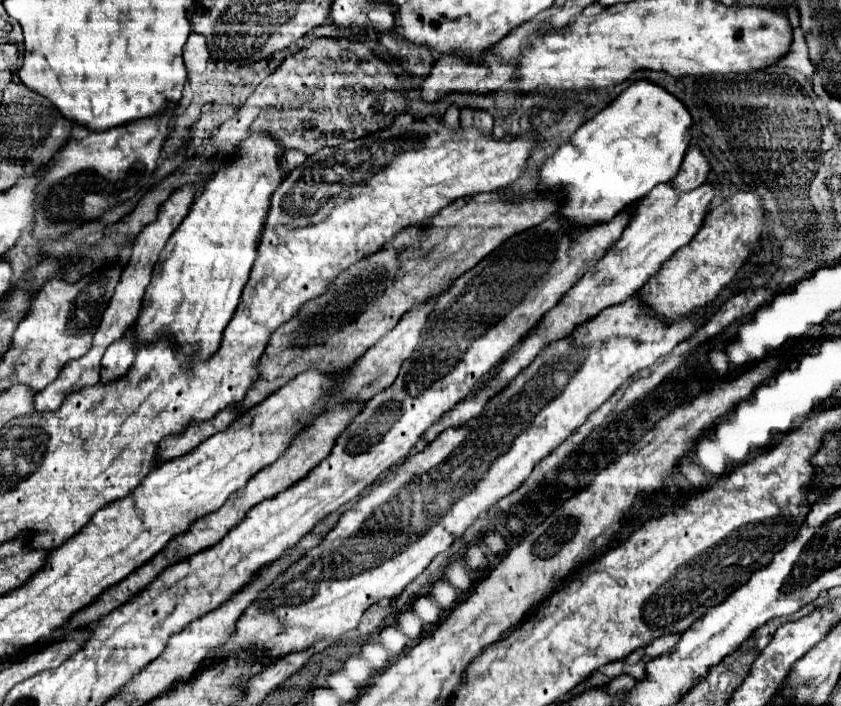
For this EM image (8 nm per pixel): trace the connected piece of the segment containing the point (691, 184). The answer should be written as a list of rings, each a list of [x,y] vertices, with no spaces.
[[[688,148],[682,168],[678,172],[678,176],[672,180],[676,192],[690,192],[698,186],[702,186],[706,182],[710,174],[710,164],[704,158],[704,154],[698,148]]]

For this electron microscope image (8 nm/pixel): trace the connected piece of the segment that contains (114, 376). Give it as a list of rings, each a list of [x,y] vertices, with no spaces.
[[[128,332],[122,340],[114,342],[106,350],[106,354],[100,362],[100,380],[114,382],[114,380],[120,380],[122,376],[126,376],[134,364],[134,356],[136,356],[136,352],[134,352],[134,344],[130,344],[130,332]]]

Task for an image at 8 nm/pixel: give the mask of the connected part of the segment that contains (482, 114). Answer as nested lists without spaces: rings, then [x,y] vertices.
[[[475,110],[474,126],[483,132],[491,132],[494,126],[494,120],[490,113],[483,110]]]

